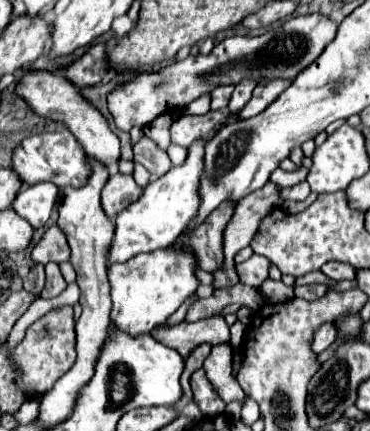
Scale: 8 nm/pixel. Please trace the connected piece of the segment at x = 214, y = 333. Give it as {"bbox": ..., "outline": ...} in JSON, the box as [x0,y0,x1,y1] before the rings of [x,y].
{"bbox":[151,315,229,359],"outline":[[[221,315],[209,317],[209,319],[201,319],[195,323],[187,323],[181,321],[175,327],[167,327],[167,329],[153,329],[151,335],[161,341],[163,345],[177,349],[185,359],[189,355],[191,349],[195,349],[201,343],[223,343],[229,341],[229,327],[225,323],[225,319]]]}

